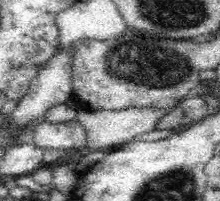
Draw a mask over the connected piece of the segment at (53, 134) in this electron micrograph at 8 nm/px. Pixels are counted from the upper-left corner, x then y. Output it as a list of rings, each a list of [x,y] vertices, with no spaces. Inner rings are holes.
[[[49,123],[33,127],[31,141],[41,149],[79,149],[87,143],[87,132],[79,123]]]

